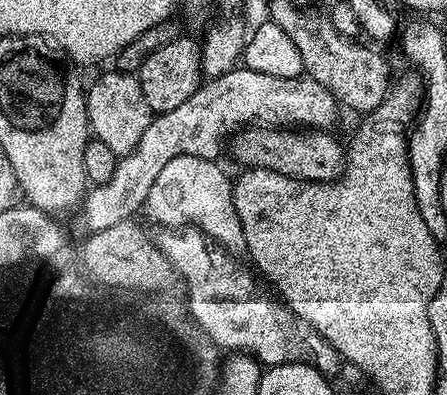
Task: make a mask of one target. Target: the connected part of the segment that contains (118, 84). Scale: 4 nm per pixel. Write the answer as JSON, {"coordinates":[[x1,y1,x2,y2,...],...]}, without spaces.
{"coordinates":[[111,70,94,80,94,85,85,89,86,117,90,123,93,139,105,142,112,154,124,157,136,150,137,143,143,137,144,130,154,119,155,112,144,99,144,90,140,90,137,75]]}

